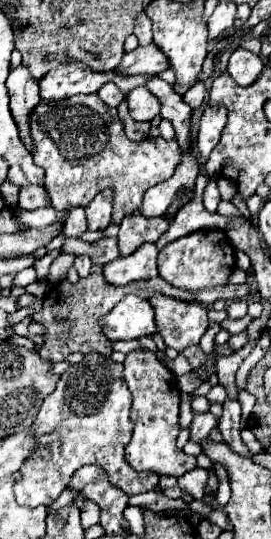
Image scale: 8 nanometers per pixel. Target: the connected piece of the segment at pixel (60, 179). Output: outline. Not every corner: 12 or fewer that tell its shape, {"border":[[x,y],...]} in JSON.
{"border":[[99,95],[31,117],[55,211],[114,190],[112,223],[181,161],[177,141],[125,137]]}

